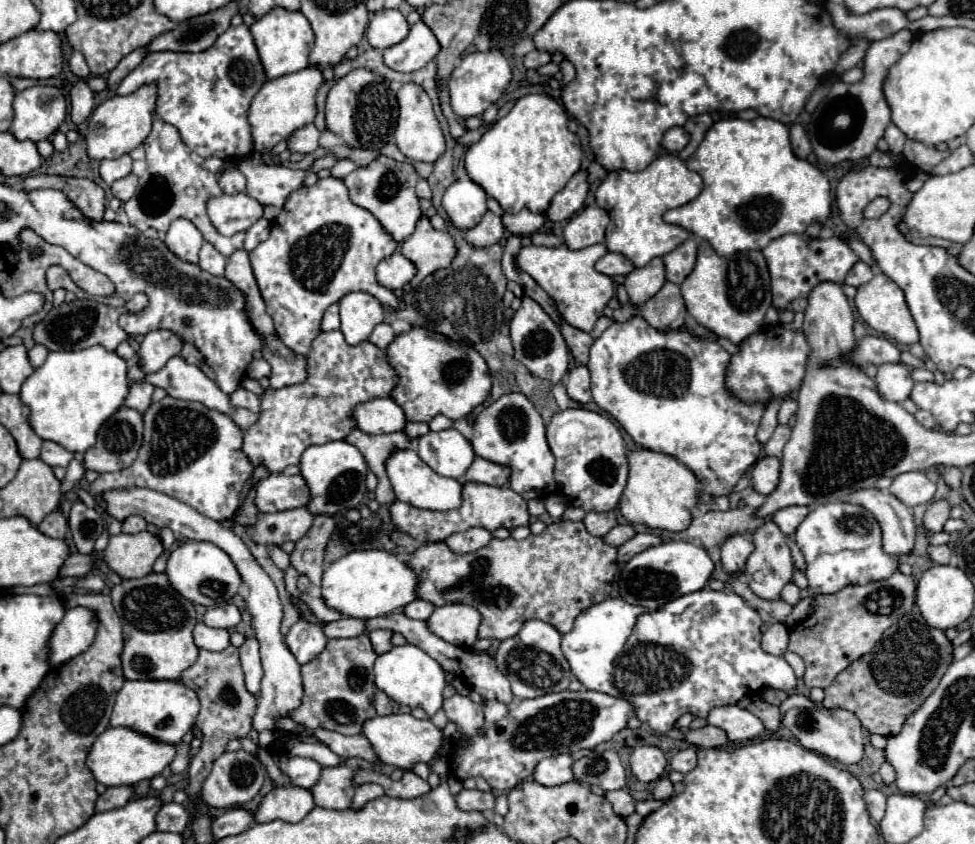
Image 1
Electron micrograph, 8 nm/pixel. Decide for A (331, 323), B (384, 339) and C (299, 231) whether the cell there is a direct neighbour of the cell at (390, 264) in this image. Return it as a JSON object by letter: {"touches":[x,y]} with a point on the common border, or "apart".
{"A":"apart","B":"apart","C":{"touches":[375,273]}}

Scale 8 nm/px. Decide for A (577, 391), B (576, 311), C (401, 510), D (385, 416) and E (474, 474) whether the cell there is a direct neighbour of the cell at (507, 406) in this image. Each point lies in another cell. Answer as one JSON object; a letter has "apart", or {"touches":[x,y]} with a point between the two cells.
{"A":"apart","B":"apart","C":{"touches":[517,493]},"D":"apart","E":{"touches":[500,464]}}

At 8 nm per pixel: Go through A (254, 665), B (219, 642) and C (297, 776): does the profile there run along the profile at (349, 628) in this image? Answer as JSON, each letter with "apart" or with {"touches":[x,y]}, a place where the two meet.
{"A":"apart","B":"apart","C":"apart"}

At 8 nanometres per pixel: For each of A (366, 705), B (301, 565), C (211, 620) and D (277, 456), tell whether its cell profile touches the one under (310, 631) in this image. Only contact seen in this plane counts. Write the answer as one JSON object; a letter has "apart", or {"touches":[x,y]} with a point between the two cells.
{"A":{"touches":[317,654]},"B":"apart","C":"apart","D":"apart"}

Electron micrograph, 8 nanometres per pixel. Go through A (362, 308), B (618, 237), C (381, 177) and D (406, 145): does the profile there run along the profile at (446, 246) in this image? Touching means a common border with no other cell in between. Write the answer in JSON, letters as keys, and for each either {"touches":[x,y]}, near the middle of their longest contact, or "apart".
{"A":"apart","B":"apart","C":{"touches":[413,230]},"D":"apart"}

